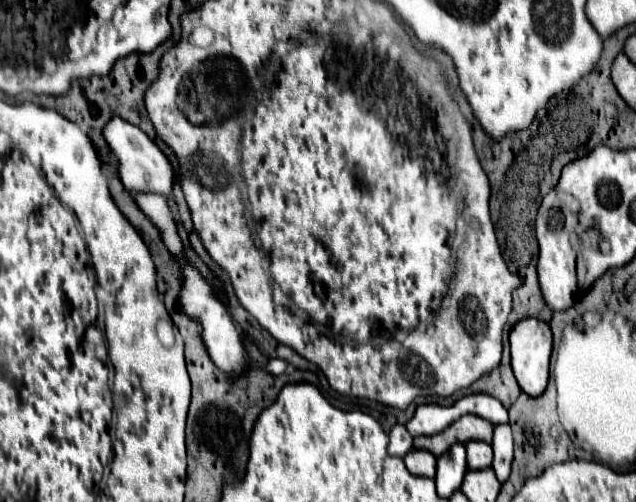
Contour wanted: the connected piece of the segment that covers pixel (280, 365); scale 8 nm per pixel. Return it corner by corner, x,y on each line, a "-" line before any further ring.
274,358
274,360
268,360
266,362
266,366
264,366
264,372
268,372
268,374
272,374
272,376
280,376
280,374
284,374
286,372
286,362
284,360
280,360
280,358

